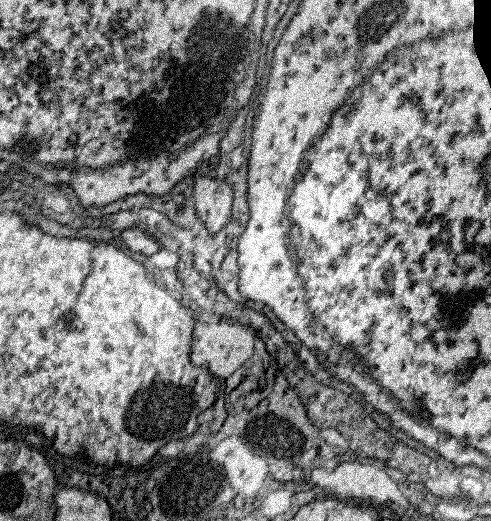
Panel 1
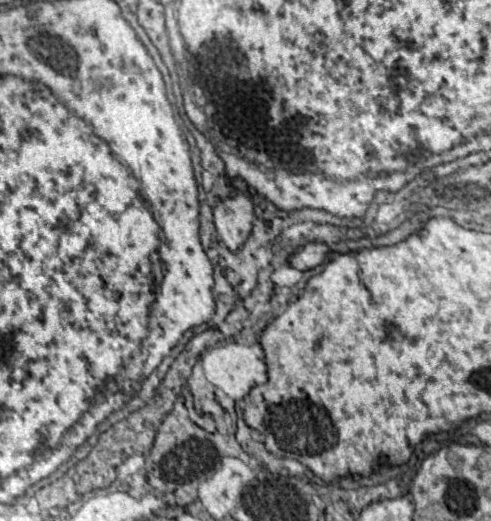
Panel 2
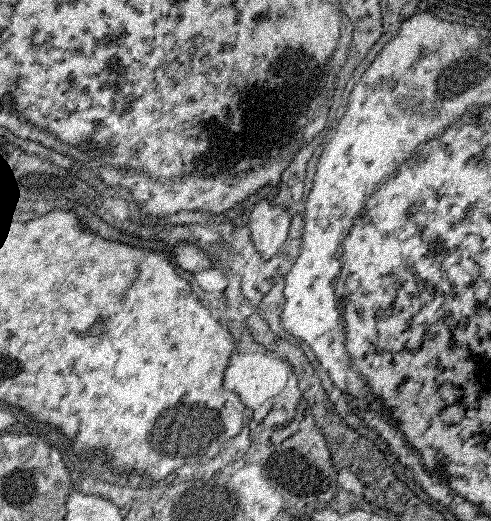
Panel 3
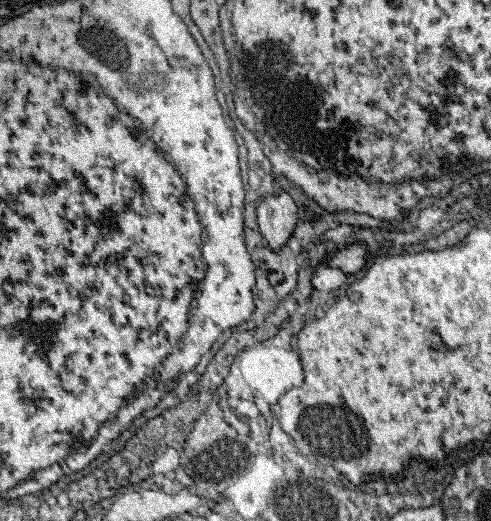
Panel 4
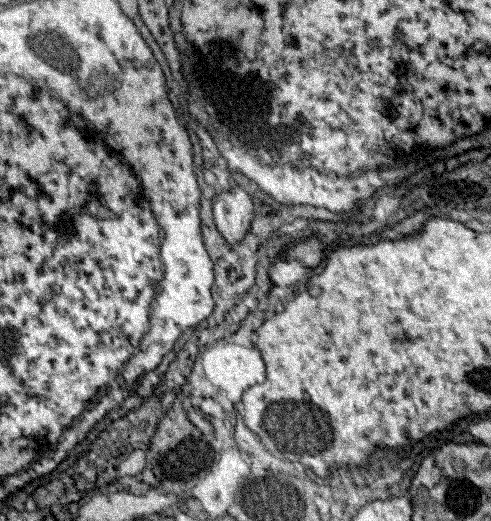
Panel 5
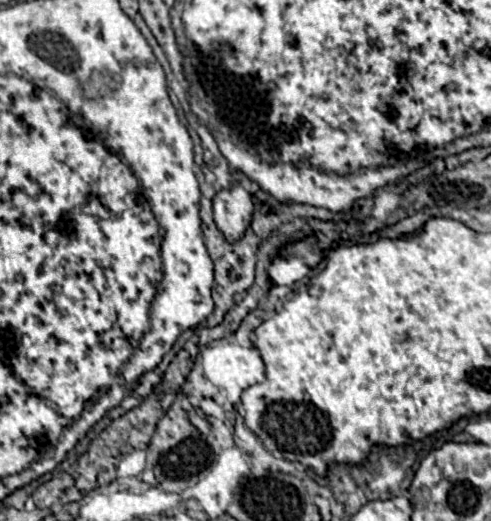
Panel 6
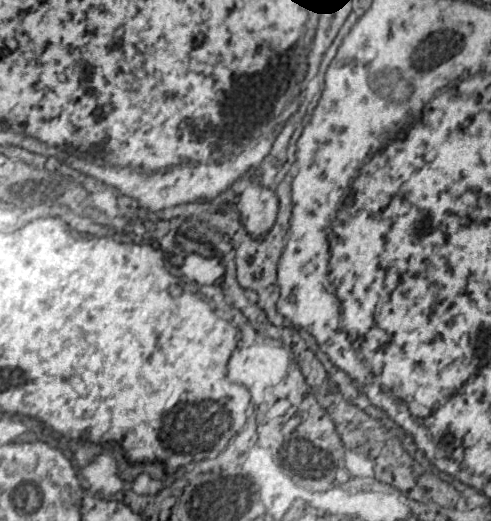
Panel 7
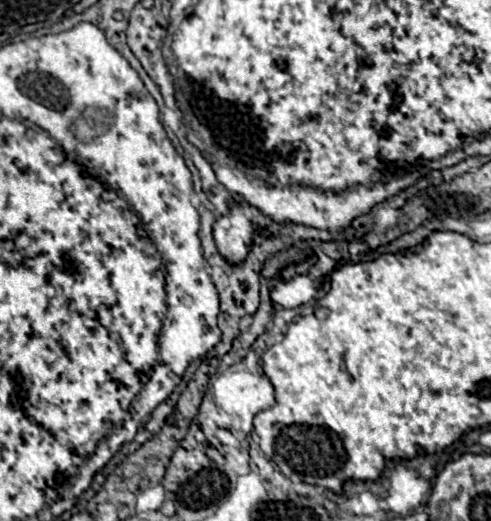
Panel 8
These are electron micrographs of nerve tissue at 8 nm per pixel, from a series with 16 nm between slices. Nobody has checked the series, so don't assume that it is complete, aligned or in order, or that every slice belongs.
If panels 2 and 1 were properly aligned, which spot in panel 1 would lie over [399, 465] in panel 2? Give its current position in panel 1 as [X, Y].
[65, 456]

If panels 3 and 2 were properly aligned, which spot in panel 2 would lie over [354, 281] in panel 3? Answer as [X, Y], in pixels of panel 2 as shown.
[144, 264]

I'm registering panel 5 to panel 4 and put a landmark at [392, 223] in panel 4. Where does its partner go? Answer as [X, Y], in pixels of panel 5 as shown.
[348, 216]

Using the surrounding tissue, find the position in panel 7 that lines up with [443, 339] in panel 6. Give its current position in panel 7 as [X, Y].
[47, 339]

